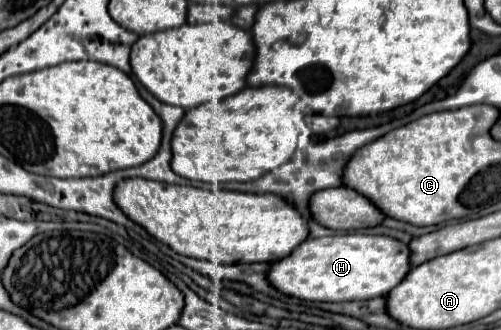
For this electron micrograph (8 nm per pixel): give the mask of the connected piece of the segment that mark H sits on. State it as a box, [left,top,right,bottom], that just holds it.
[267,232,409,301]

